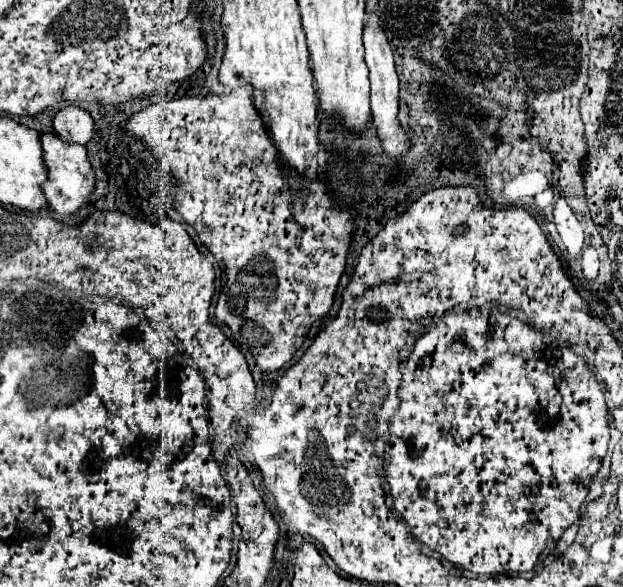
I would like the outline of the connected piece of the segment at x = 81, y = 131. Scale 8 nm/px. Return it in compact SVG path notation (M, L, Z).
M66 106L60 110L54 118L54 130L56 136L68 144L86 146L96 136L92 116L78 106Z

